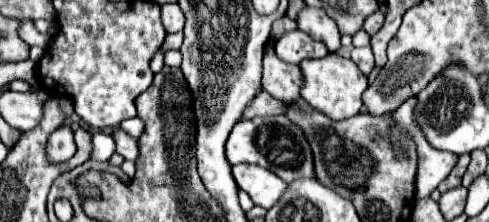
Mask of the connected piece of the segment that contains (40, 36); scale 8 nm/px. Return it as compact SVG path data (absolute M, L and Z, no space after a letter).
M22 21L22 27L20 27L20 37L28 43L28 45L40 45L40 47L48 47L52 45L52 37L44 35L44 33L38 33L32 25L32 21Z

